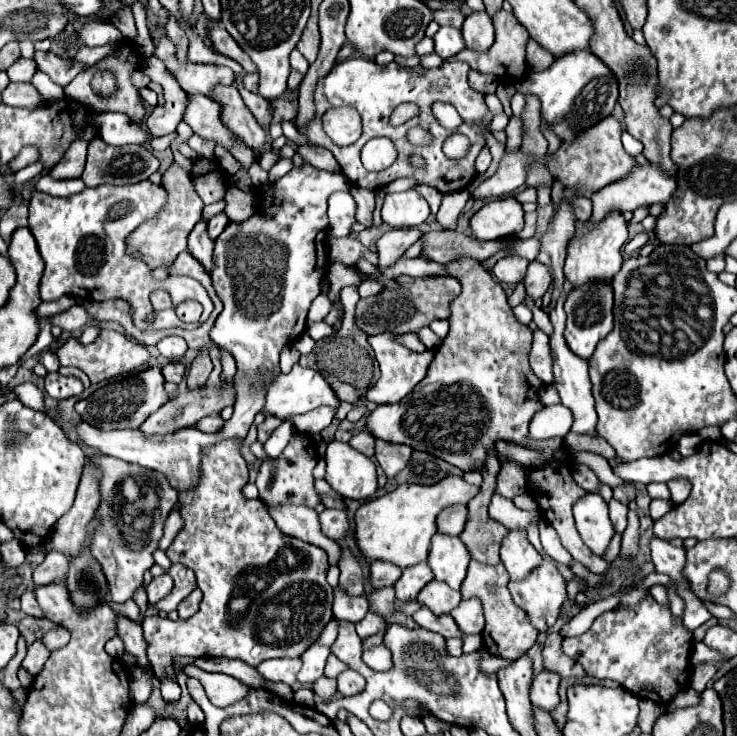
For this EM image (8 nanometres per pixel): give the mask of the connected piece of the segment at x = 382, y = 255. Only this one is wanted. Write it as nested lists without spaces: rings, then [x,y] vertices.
[[[401,228],[401,230],[389,230],[389,232],[385,232],[379,238],[379,242],[377,242],[379,268],[385,268],[385,266],[393,264],[421,236],[423,236],[423,232],[419,228]]]

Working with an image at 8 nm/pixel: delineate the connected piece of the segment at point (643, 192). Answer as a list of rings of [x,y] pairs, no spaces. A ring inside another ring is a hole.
[[[637,166],[631,172],[631,176],[613,182],[591,196],[595,212],[589,222],[601,220],[613,208],[627,212],[635,210],[641,204],[665,204],[675,194],[675,190],[677,184],[671,178],[667,178],[657,166]]]

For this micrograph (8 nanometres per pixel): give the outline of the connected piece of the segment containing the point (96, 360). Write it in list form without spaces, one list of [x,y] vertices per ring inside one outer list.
[[[107,328],[101,330],[99,338],[95,342],[91,342],[91,344],[81,344],[77,338],[67,338],[67,342],[57,350],[57,356],[59,356],[61,366],[77,366],[77,368],[81,368],[89,376],[89,380],[93,384],[105,382],[105,380],[115,380],[119,376],[137,372],[137,370],[145,368],[147,362],[149,362],[149,352],[147,352],[147,348],[143,344],[139,344],[137,340],[127,338],[121,332],[107,330]]]

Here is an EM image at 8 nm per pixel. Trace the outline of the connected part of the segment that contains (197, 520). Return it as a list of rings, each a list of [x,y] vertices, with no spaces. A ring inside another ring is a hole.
[[[229,438],[205,448],[197,486],[179,494],[185,526],[169,546],[167,554],[173,562],[181,562],[195,572],[197,584],[203,592],[203,602],[199,612],[187,620],[169,622],[169,618],[161,616],[147,616],[143,620],[147,658],[158,679],[168,676],[176,681],[173,658],[177,656],[201,658],[207,654],[211,658],[243,660],[249,666],[259,666],[267,658],[299,658],[319,638],[325,624],[333,618],[333,588],[325,580],[329,568],[325,550],[283,534],[261,500],[243,500],[241,488],[247,484],[249,474],[247,462],[241,456],[241,446],[243,438]],[[237,596],[249,598],[249,604],[241,612],[231,612],[231,600]]]

